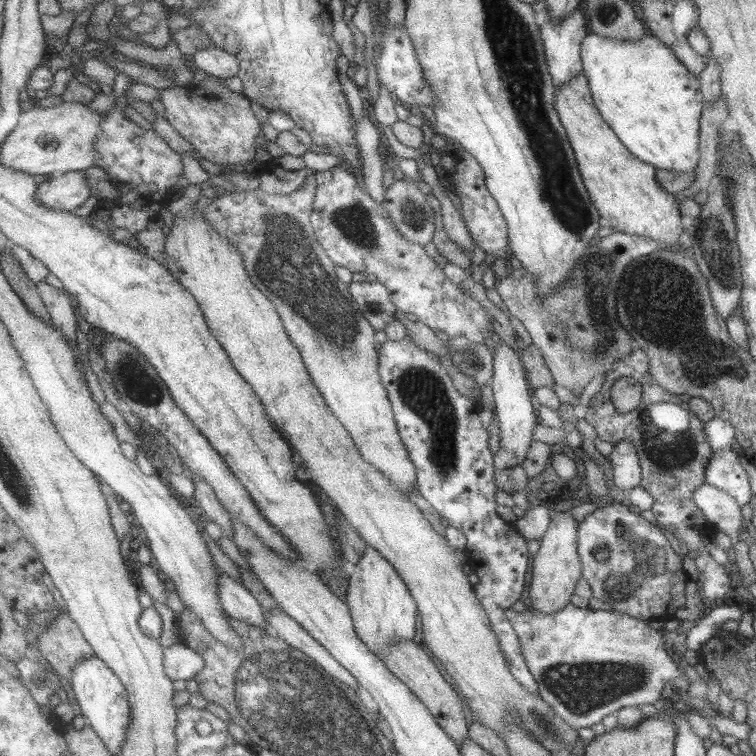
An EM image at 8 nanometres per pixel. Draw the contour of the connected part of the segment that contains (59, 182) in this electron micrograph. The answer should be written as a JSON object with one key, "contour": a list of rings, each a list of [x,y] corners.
{"contour":[[[80,171],[67,172],[60,178],[49,178],[38,185],[38,201],[53,210],[75,211],[79,206],[83,206],[87,202],[87,198],[91,196],[91,187],[89,187],[89,183],[87,184],[87,175]]]}

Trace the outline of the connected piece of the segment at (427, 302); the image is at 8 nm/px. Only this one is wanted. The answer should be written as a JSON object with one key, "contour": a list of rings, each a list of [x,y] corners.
{"contour":[[[278,164],[273,170],[259,176],[259,188],[271,194],[290,195],[299,192],[306,180],[315,176],[318,191],[311,215],[312,226],[319,243],[335,265],[345,267],[351,273],[374,275],[376,282],[390,292],[395,309],[413,315],[431,330],[445,332],[449,337],[461,335],[474,343],[483,342],[484,336],[490,334],[492,328],[491,314],[463,289],[453,285],[443,270],[426,255],[423,247],[403,238],[393,219],[386,214],[385,207],[359,188],[357,178],[350,169],[338,164],[323,172],[307,166],[301,170],[285,170]]]}

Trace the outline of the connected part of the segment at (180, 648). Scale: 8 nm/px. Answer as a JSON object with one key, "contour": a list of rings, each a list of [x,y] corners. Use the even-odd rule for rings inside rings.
{"contour":[[[183,642],[164,649],[166,671],[171,680],[196,680],[206,665],[206,659],[203,658],[203,655]]]}

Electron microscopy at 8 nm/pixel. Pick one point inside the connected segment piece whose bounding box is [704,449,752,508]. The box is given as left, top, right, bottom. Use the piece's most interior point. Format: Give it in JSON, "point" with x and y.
{"point":[723,471]}

